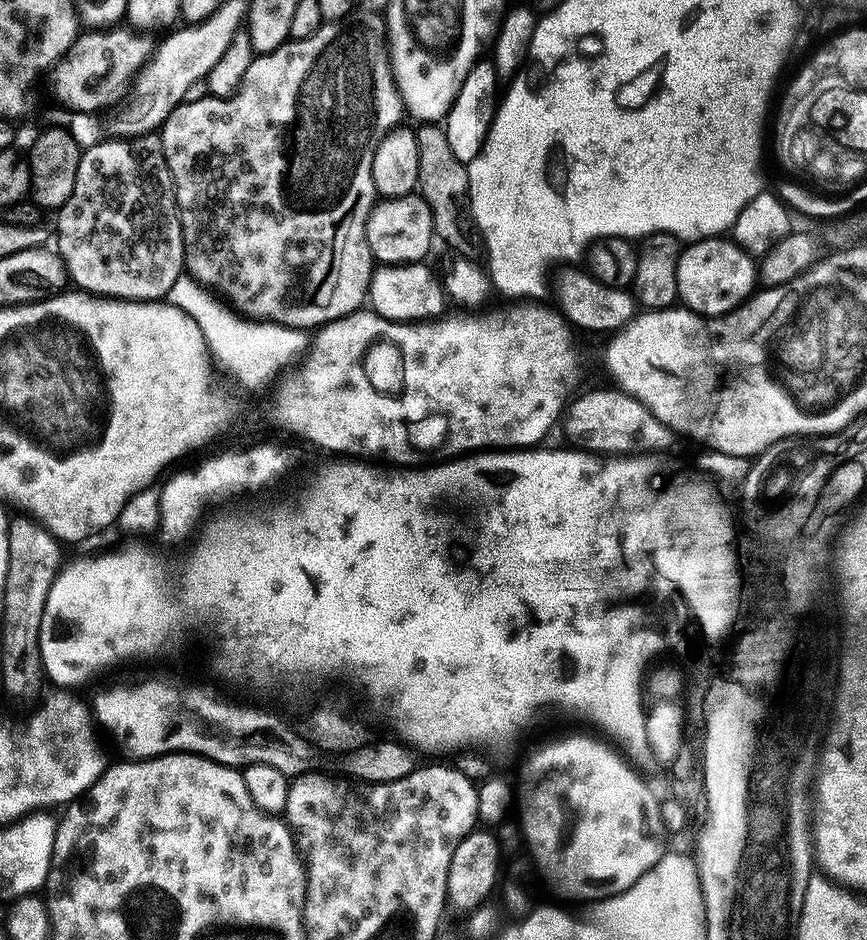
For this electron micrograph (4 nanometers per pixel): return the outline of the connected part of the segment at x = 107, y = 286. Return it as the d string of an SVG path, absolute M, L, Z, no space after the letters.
M149 134L147 136L133 136L131 138L104 138L101 139L99 144L90 146L83 149L80 154L80 161L78 162L78 178L74 178L74 190L70 190L70 198L66 198L66 202L55 213L56 216L56 244L54 243L55 251L59 252L60 256L64 259L64 265L68 270L69 281L81 292L91 292L93 296L106 296L113 300L158 300L163 301L164 296L176 283L180 280L180 272L185 271L184 267L184 239L182 238L182 226L180 225L180 211L176 205L176 195L174 194L174 182L170 170L166 166L166 158L162 150L162 142L159 135Z

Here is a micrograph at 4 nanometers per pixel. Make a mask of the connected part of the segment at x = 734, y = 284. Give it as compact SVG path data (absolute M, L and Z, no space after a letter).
M706 236L696 238L678 258L678 300L699 316L725 316L744 303L758 288L758 264L731 238Z

